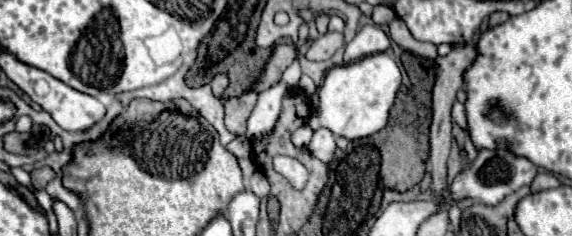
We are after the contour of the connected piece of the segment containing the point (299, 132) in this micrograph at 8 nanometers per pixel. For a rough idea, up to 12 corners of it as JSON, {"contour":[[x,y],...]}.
{"contour":[[302,125],[292,133],[292,141],[298,147],[306,147],[312,129]]}

